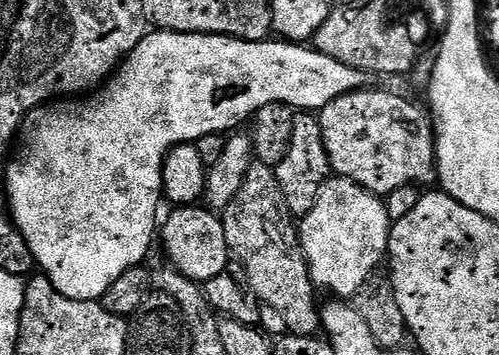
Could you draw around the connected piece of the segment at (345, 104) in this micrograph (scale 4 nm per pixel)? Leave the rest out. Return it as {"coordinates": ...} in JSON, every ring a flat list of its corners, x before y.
{"coordinates":[[363,89,344,97,336,97,336,101,322,108,318,115,324,133,324,149,328,149,331,172,343,179,350,179,379,197,388,196,401,187,430,182,433,184,436,179,435,133,427,112,423,108,422,112,416,104,409,103,402,95,374,90]]}

